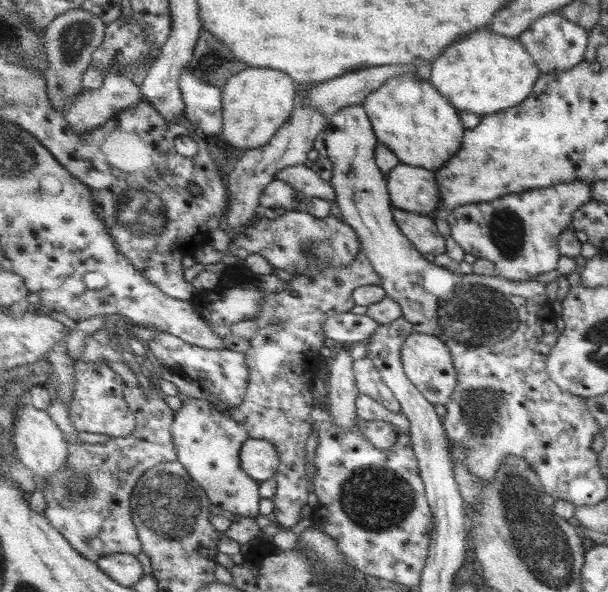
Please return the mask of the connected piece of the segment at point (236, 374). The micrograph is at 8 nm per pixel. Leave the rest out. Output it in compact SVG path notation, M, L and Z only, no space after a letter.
M157 331L157 335L153 337L153 341L149 341L147 346L163 366L167 366L185 377L197 378L203 390L207 390L218 400L228 405L239 406L248 396L249 379L251 379L252 371L249 370L249 362L243 352L197 346L187 342L184 338L179 338L177 335L165 331Z

